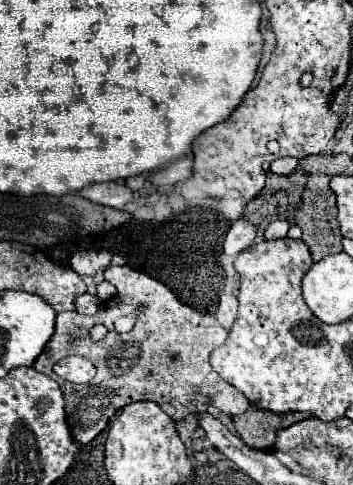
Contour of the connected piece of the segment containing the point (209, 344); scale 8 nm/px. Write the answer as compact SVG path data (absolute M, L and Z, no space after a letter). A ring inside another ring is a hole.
M105 271L105 279L117 287L117 297L101 303L99 311L91 317L77 311L59 313L53 337L33 365L33 369L57 379L67 401L67 421L81 445L87 445L93 437L97 437L115 417L119 407L133 401L157 401L175 421L181 421L189 413L203 413L207 407L217 407L231 417L249 409L247 397L231 383L223 381L209 365L211 351L221 347L227 339L227 331L215 317L183 305L169 287L145 273ZM139 303L145 303L147 309L137 319L133 331L123 335L117 333L113 321L121 315L133 313ZM93 323L103 323L107 327L107 335L99 343L91 341L87 335ZM67 355L83 355L93 361L97 367L95 379L79 385L57 377L53 365Z

